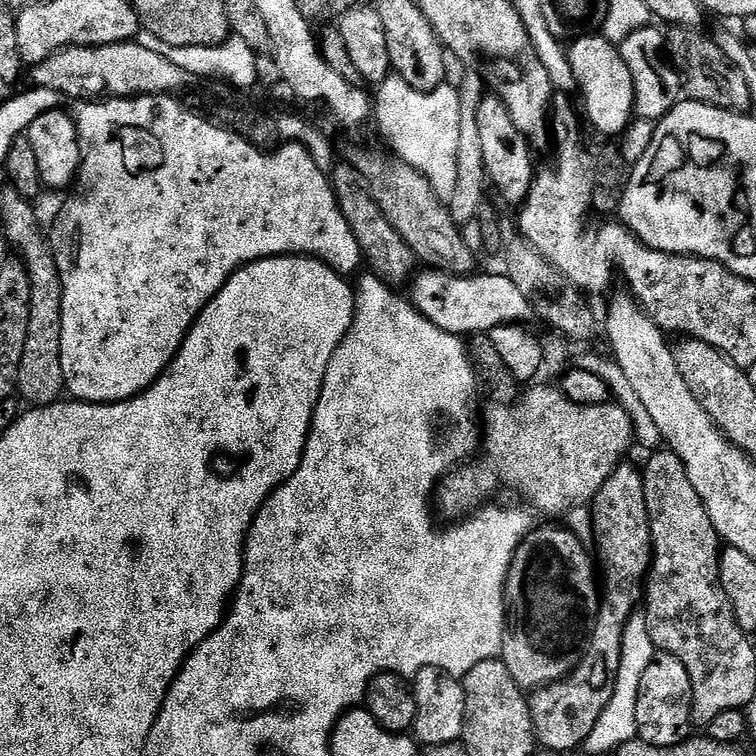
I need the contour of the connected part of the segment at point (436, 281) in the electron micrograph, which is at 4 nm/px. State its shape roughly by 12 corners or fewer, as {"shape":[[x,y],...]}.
{"shape":[[505,274],[411,281],[417,312],[459,337],[527,321],[529,300]]}

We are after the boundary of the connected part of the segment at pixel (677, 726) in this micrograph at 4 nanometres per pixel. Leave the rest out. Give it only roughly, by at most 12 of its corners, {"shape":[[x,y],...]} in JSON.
{"shape":[[660,652],[638,677],[636,735],[674,746],[693,735],[692,683]]}

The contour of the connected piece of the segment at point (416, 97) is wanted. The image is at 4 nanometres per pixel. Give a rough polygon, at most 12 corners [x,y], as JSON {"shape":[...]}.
{"shape":[[385,77],[373,117],[393,155],[447,204],[457,182],[460,102]]}

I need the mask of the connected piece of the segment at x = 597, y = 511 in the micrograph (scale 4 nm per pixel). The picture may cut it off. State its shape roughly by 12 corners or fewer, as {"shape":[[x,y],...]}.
{"shape":[[639,467],[592,499],[602,607],[580,665],[530,696],[541,749],[583,749],[621,679],[652,563]]}

